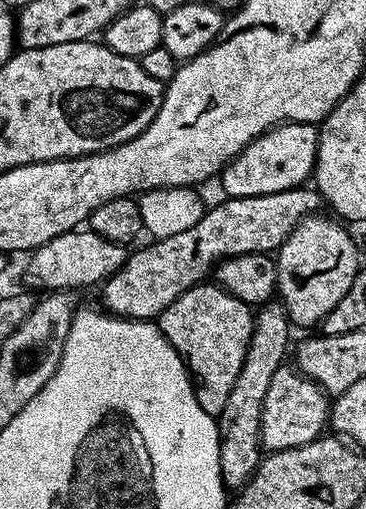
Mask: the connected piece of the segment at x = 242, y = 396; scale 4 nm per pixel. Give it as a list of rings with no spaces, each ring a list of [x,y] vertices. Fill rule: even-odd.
[[[270,301],[263,305],[255,315],[255,329],[250,337],[249,349],[241,371],[230,390],[225,409],[217,417],[219,424],[219,464],[226,488],[242,488],[259,465],[261,458],[260,421],[263,401],[275,371],[284,364],[289,347],[290,319],[282,304]]]

